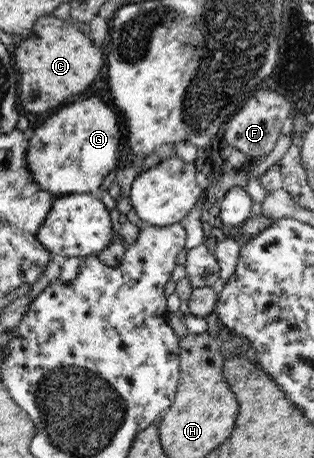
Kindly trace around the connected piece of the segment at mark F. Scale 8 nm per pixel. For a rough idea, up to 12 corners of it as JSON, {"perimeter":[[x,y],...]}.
{"perimeter":[[257,91],[225,128],[248,160],[275,148],[291,104]]}

